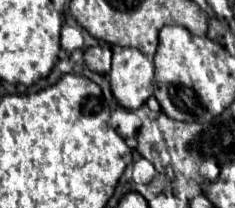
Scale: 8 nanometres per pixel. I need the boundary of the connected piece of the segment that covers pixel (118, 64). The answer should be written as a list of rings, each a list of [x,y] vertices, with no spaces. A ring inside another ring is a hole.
[[[112,46],[112,54],[112,94],[124,108],[136,110],[146,104],[154,92],[154,64],[136,48]]]

